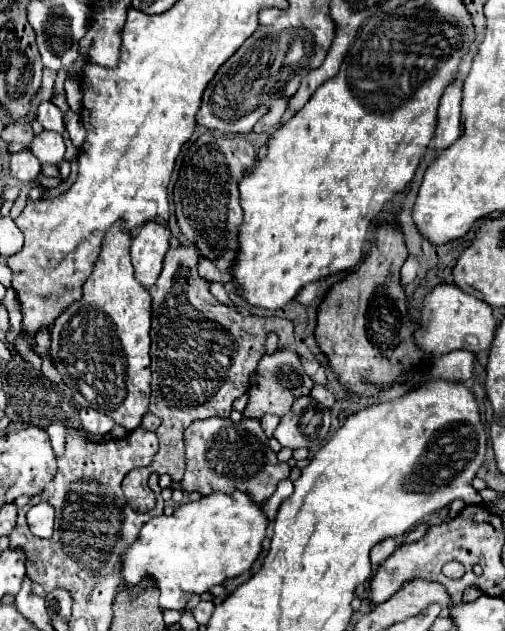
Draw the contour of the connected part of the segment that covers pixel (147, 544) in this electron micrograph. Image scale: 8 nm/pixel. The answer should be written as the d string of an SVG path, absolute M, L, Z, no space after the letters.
M232 492L232 494L208 494L202 496L198 502L186 502L172 516L152 518L140 530L140 536L132 548L124 554L124 570L122 570L122 586L138 584L144 574L150 574L158 588L160 588L160 608L182 610L190 596L204 594L212 586L222 584L228 578L234 578L242 572L248 572L254 560L262 550L262 540L266 538L268 530L268 516L264 514L262 504L254 502L246 492Z

